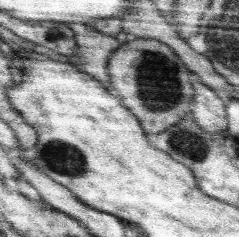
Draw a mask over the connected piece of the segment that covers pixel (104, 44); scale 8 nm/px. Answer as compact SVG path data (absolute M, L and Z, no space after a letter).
M87 24L85 34L77 35L79 52L77 57L71 57L69 63L77 64L79 70L86 72L93 79L97 79L100 84L110 86L109 74L107 74L107 63L110 56L122 45L115 36L101 34Z

